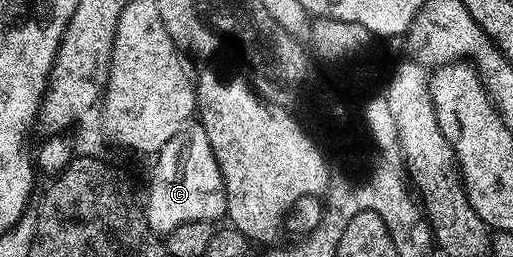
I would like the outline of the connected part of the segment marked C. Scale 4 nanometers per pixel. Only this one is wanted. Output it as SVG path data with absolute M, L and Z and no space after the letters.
M194 123L177 133L156 154L154 174L150 177L150 201L145 202L146 218L152 227L152 231L159 235L165 235L176 231L180 223L192 223L193 221L217 222L226 212L226 191L222 188L222 172L218 166L216 155L208 143L208 135L202 130L201 124Z

